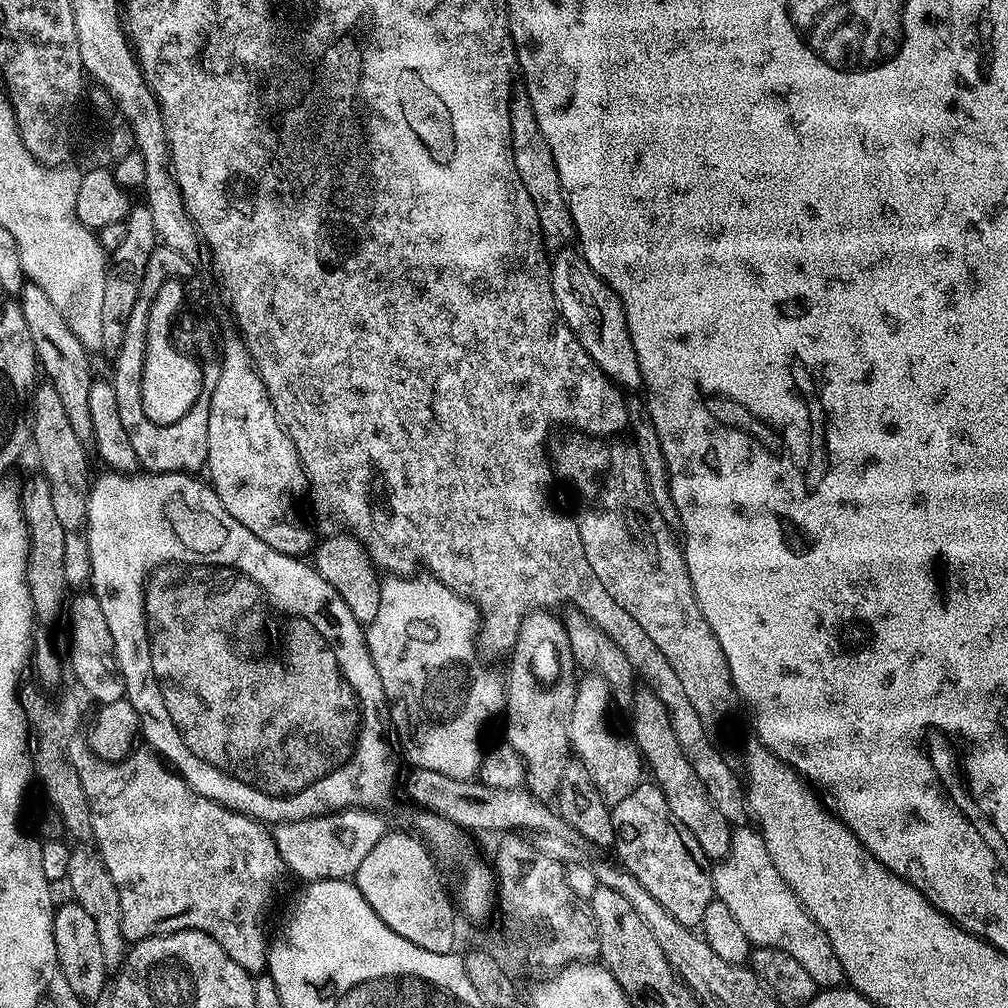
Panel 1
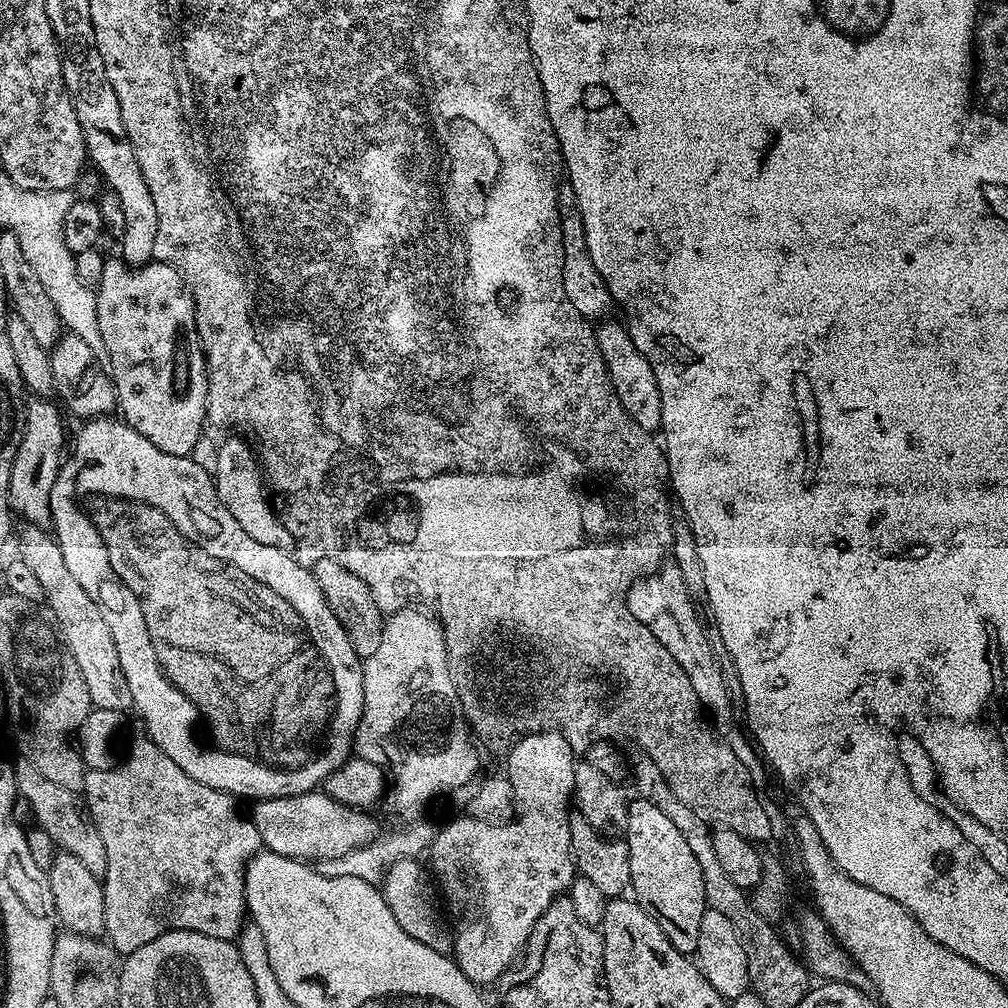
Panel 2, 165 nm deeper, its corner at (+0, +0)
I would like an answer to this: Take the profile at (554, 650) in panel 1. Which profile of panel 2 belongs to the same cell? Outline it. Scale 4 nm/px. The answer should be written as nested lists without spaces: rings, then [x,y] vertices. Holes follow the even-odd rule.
[[[525,734],[508,749],[506,759],[514,818],[507,824],[487,824],[461,814],[441,832],[439,829],[430,841],[430,872],[442,893],[446,908],[448,903],[450,916],[452,911],[454,959],[462,974],[478,986],[492,984],[495,980],[497,983],[521,959],[538,918],[542,918],[547,908],[567,893],[578,875],[570,842],[570,805],[574,800],[577,753],[559,734]]]

